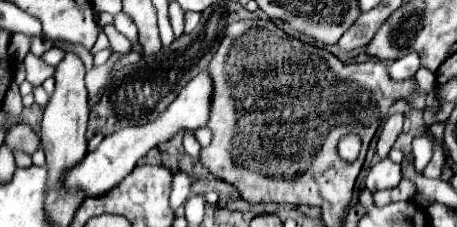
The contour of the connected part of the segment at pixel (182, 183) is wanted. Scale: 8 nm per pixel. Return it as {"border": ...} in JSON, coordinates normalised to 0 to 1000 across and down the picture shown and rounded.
{"border":[[[400,753],[383,762],[379,780],[379,806],[374,806],[374,921],[387,930],[414,868],[414,841],[418,841],[418,780]]]}

